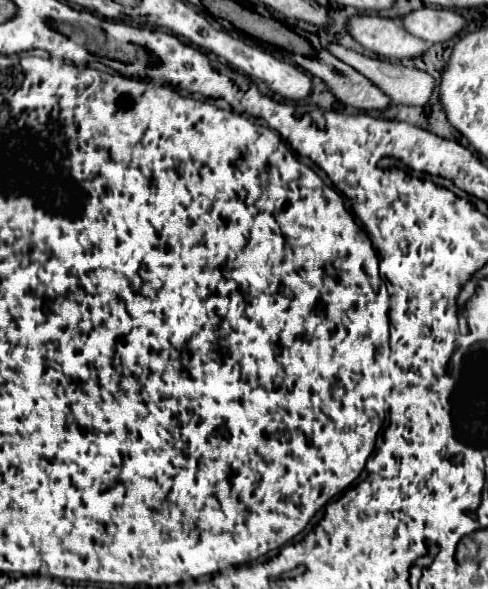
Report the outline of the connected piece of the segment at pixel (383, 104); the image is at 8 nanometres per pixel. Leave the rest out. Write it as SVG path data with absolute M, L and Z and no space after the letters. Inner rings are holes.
M321 50L321 60L297 54L287 56L309 74L321 78L329 86L329 90L347 106L353 106L357 110L383 110L391 104L391 100L387 100L387 96L383 96L383 92L379 92L375 84L371 84L351 66L335 60L327 50Z

